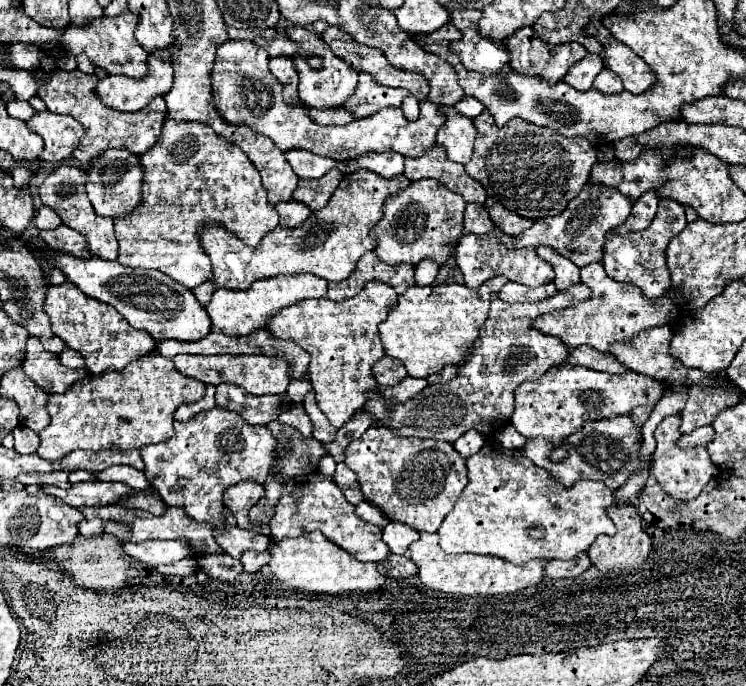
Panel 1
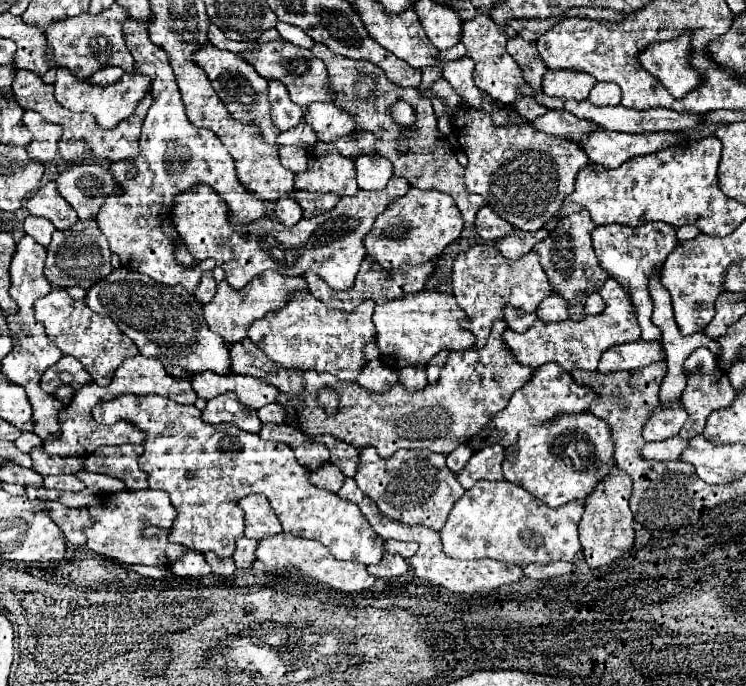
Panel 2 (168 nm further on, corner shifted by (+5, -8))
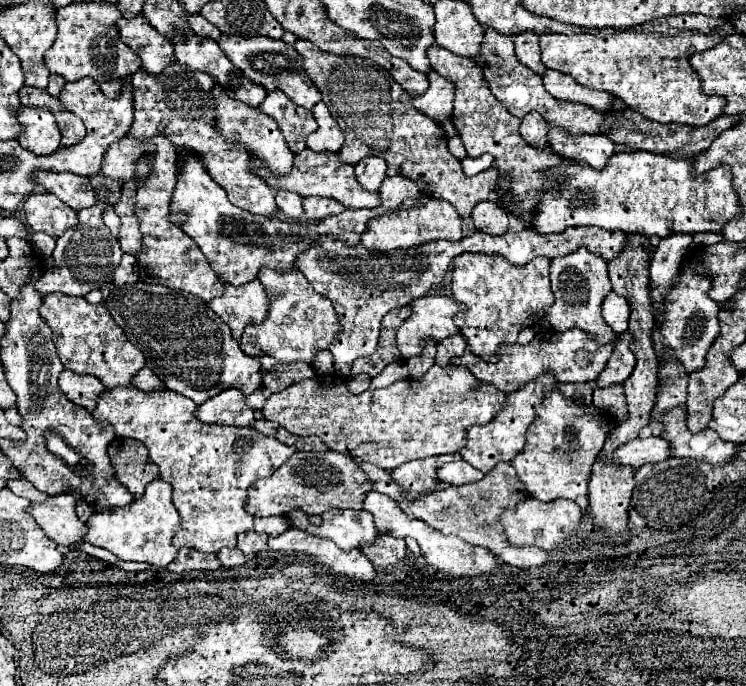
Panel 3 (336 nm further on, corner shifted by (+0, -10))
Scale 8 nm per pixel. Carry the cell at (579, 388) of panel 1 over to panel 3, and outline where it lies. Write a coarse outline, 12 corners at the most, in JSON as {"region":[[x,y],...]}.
{"region":[[552,374],[508,394],[500,414],[466,430],[460,456],[484,474],[524,446]]}

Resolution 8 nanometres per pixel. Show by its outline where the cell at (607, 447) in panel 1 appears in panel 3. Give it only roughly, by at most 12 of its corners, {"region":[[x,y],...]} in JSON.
{"region":[[548,386],[512,460],[544,502],[584,496],[616,426]]}

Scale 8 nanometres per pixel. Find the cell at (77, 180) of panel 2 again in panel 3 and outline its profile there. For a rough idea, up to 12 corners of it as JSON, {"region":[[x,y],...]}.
{"region":[[72,172],[36,174],[36,182],[72,210],[90,208],[94,190]]}

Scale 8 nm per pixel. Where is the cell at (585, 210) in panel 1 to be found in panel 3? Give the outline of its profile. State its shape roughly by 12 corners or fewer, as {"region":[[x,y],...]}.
{"region":[[580,248],[550,266],[554,332],[584,330],[598,344],[616,332],[602,318],[604,258]]}

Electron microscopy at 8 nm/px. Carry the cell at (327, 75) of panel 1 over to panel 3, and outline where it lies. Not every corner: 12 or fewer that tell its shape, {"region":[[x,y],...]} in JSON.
{"region":[[264,36],[218,38],[246,78],[310,110],[322,100],[300,54]]}

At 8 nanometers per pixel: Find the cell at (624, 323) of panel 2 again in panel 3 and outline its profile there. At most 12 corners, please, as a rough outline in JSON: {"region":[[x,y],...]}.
{"region":[[582,330],[506,344],[498,362],[468,348],[452,366],[506,394],[552,372],[558,382],[596,380],[614,342]]}

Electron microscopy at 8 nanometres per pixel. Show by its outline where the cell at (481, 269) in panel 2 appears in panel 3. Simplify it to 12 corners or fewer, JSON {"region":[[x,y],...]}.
{"region":[[460,254],[452,294],[472,352],[496,362],[554,302],[548,258]]}

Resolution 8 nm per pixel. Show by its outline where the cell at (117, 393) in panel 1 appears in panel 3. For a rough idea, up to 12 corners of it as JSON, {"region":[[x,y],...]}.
{"region":[[148,366],[132,380],[140,390],[160,390],[164,384]]}

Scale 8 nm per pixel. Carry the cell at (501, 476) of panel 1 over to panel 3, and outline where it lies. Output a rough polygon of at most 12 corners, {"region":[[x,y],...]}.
{"region":[[526,498],[500,522],[514,546],[552,550],[576,530],[572,500]]}

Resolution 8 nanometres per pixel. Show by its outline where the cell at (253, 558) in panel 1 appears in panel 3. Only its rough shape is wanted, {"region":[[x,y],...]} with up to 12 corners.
{"region":[[238,534],[238,548],[254,556],[266,548],[266,534]]}

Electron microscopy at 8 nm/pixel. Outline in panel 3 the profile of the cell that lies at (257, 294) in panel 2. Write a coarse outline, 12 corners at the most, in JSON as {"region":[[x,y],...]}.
{"region":[[258,280],[224,286],[210,308],[240,340],[244,326],[260,324],[268,296]]}

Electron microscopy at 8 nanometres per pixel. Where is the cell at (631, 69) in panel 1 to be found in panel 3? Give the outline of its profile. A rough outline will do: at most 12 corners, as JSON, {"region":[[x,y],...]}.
{"region":[[544,34],[542,62],[642,116],[724,110],[688,58],[720,34]]}

